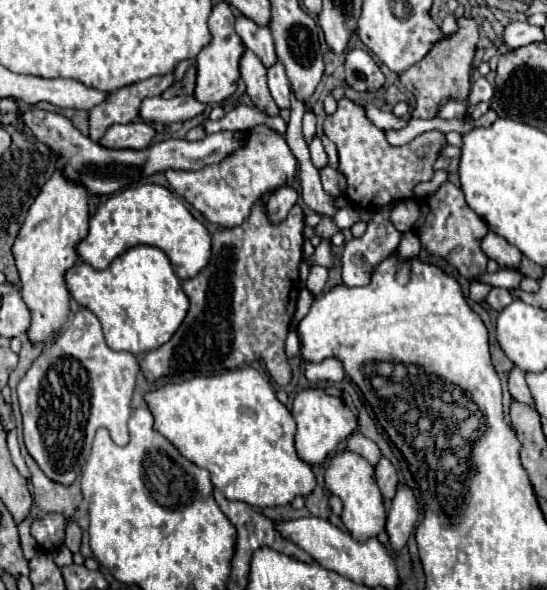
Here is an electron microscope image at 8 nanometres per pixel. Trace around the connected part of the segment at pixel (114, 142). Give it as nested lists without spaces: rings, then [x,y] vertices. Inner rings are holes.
[[[135,120],[129,124],[113,124],[105,136],[99,140],[101,146],[105,148],[133,148],[141,150],[151,144],[155,136],[155,130],[149,122]]]

